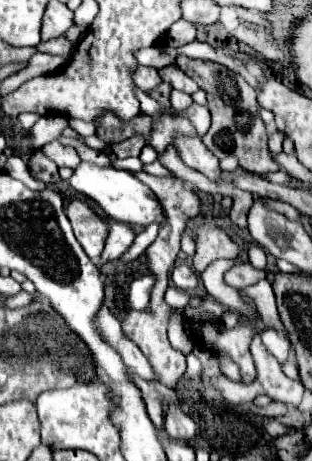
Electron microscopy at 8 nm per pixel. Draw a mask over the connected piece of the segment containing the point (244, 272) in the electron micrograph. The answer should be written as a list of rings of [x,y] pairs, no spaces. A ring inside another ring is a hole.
[[[234,264],[226,274],[224,274],[224,280],[228,286],[240,290],[240,288],[248,288],[250,284],[258,282],[266,278],[266,272],[264,270],[256,270],[252,268],[250,264]]]

